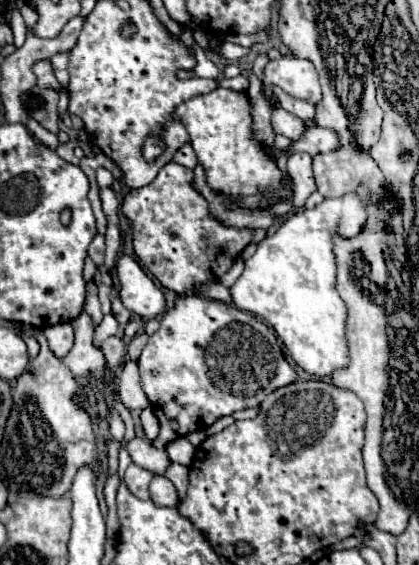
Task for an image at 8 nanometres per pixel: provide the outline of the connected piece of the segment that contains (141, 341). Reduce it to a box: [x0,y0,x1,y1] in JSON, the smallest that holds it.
[128,333,148,361]

